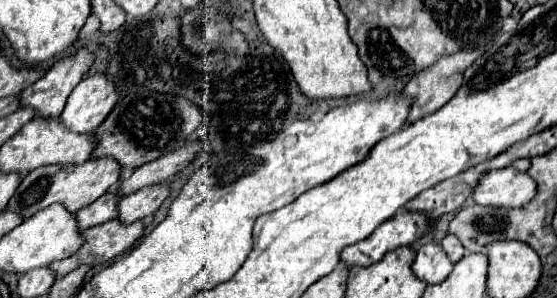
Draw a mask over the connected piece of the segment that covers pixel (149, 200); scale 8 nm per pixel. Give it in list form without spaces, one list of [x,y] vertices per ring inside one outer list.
[[[168,183],[166,185],[152,185],[144,187],[132,195],[122,197],[118,203],[118,217],[120,223],[134,223],[142,221],[146,217],[152,217],[154,211],[162,205],[162,201],[168,197]]]

